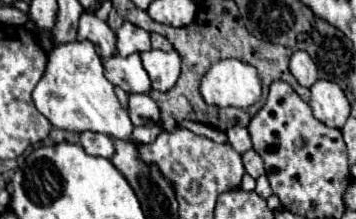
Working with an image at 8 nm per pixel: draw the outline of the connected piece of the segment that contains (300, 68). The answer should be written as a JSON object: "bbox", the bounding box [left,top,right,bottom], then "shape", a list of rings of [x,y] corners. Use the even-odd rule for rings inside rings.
{"bbox":[289,51,319,87],"shape":[[[295,51],[291,61],[289,61],[289,69],[293,73],[293,77],[303,85],[303,87],[311,87],[319,75],[317,75],[317,67],[311,61],[311,57],[307,55],[307,51]]]}

